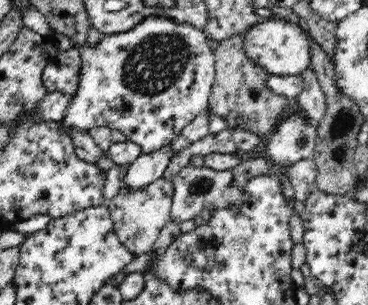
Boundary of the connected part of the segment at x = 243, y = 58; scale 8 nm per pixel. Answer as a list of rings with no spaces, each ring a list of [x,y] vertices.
[[[247,30],[240,31],[219,41],[215,55],[215,79],[209,99],[209,111],[220,116],[230,130],[242,128],[267,140],[279,123],[298,110],[294,99],[280,95],[267,87],[270,73],[252,61],[245,52],[243,43]]]

